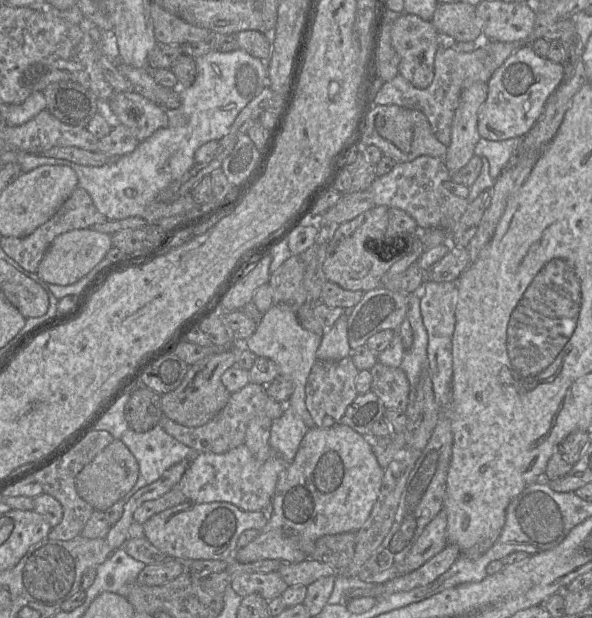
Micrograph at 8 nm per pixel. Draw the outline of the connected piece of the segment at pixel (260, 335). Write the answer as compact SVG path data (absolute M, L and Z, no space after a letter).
M272 305L263 314L254 333L243 343L243 346L257 357L266 357L274 361L280 375L290 377L294 383L294 391L286 406L289 406L309 428L314 427L314 421L306 406L305 388L311 369L317 360L317 350L321 340L321 336L306 330L301 325L297 313Z

